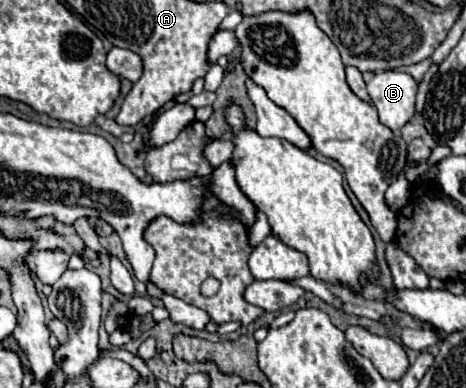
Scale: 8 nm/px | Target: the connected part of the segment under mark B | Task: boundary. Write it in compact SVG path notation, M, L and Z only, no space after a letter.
M403 71L377 73L367 83L371 103L379 113L379 121L391 131L399 131L415 115L417 81Z

